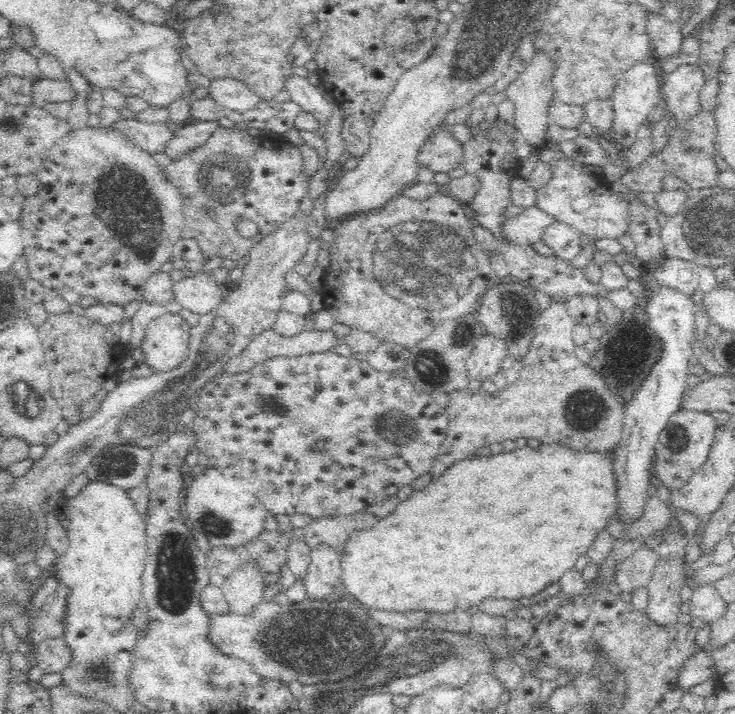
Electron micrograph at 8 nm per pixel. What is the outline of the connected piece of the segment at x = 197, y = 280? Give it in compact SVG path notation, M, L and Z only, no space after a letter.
M198 274L175 282L174 299L188 310L204 314L220 304L226 290L210 276Z

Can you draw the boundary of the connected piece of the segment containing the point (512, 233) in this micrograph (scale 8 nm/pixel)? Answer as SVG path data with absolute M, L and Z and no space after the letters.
M530 205L514 216L506 216L498 225L501 242L508 246L531 246L541 240L546 225L554 220L537 206Z

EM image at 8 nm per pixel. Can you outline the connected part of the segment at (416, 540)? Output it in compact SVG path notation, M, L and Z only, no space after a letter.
M560 443L552 445L541 444L536 448L524 446L514 448L506 452L496 452L490 456L472 455L470 458L463 458L454 461L446 470L440 474L433 475L429 484L424 488L413 490L406 500L390 514L378 517L367 527L356 527L348 533L348 538L341 548L342 564L342 588L346 594L350 594L362 607L378 608L388 612L420 612L442 614L451 613L456 606L468 608L476 606L486 598L520 598L540 592L548 582L558 580L570 566L574 565L576 558L588 548L592 536L598 528L604 526L604 520L610 512L614 512L614 486L612 486L612 474L610 474L610 460L600 454L588 454L588 452L574 452L568 450L568 446L560 446Z

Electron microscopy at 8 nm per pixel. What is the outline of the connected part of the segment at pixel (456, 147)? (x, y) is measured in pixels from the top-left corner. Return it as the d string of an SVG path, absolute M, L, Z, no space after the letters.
M438 123L424 141L418 161L433 173L447 173L463 163L463 145L448 125Z

